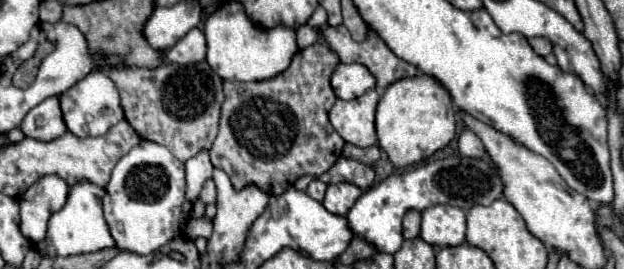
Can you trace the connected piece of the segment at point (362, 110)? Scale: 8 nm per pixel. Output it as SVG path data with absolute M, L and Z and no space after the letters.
M375 89L351 101L343 101L343 99L335 101L335 105L329 111L329 121L345 143L357 147L371 147L377 143L377 135L375 135L377 101L379 95Z

